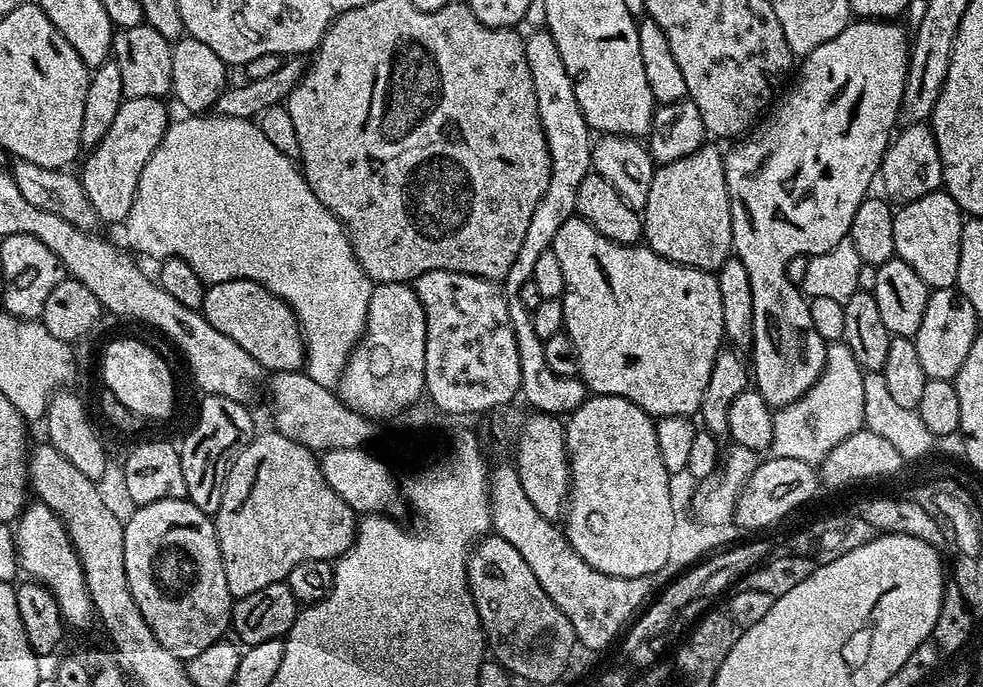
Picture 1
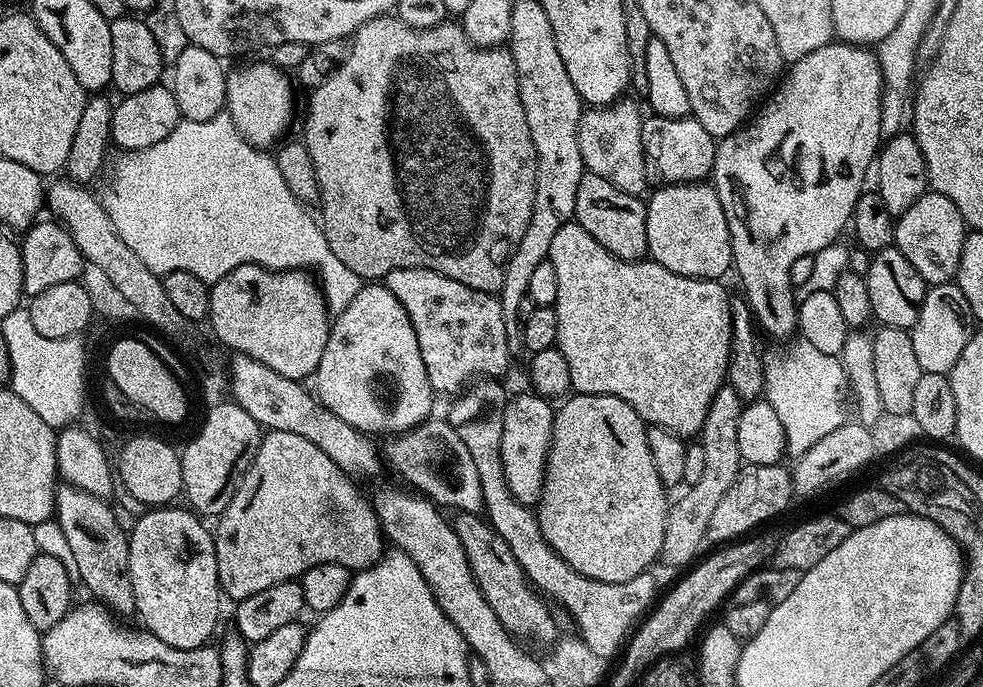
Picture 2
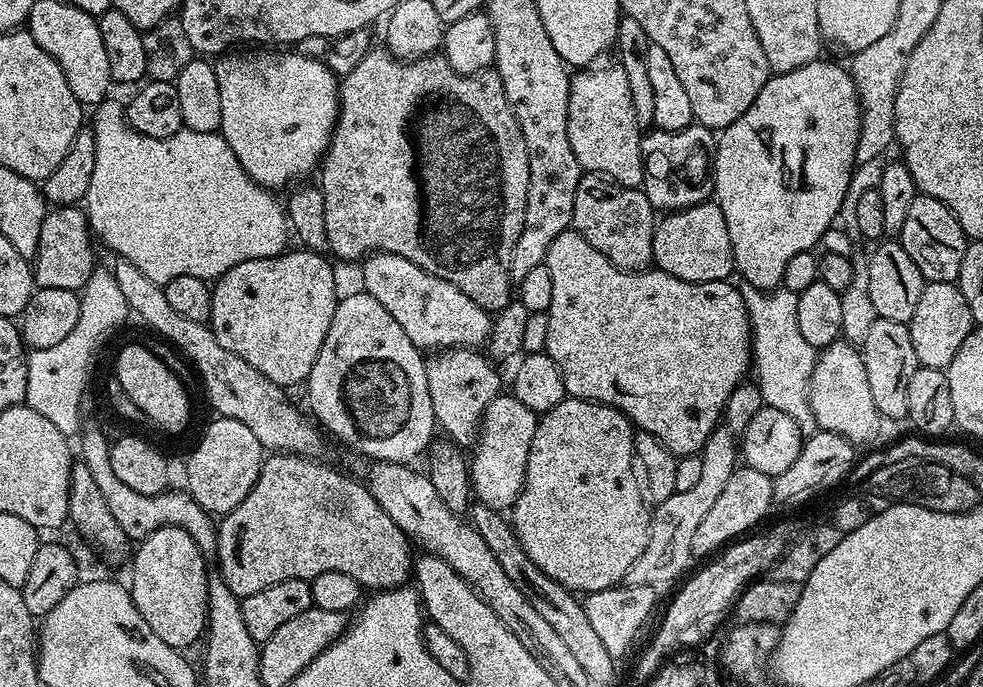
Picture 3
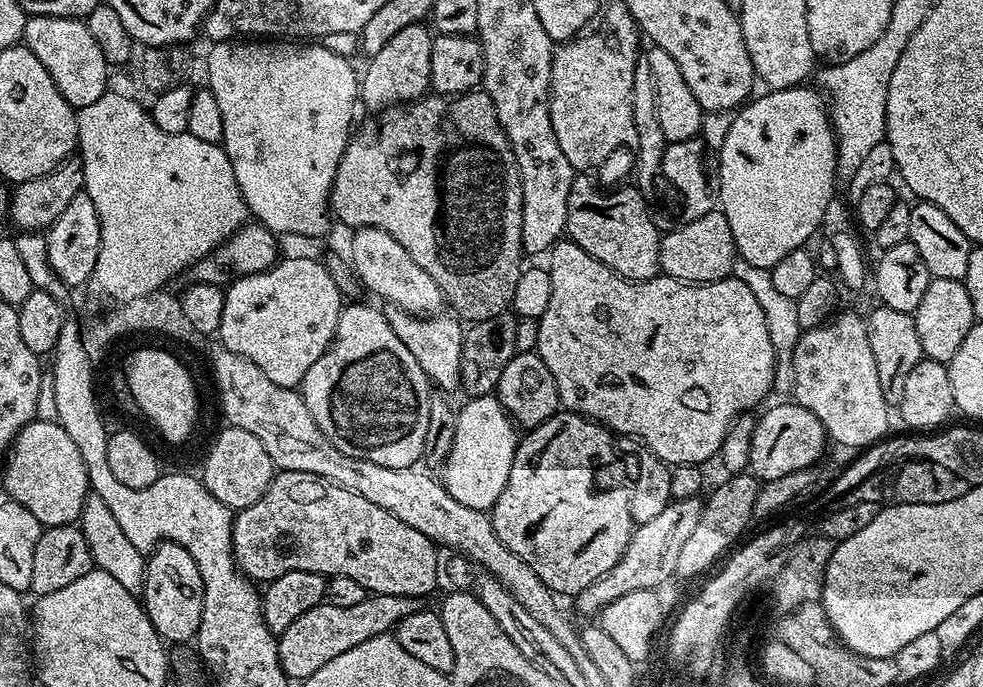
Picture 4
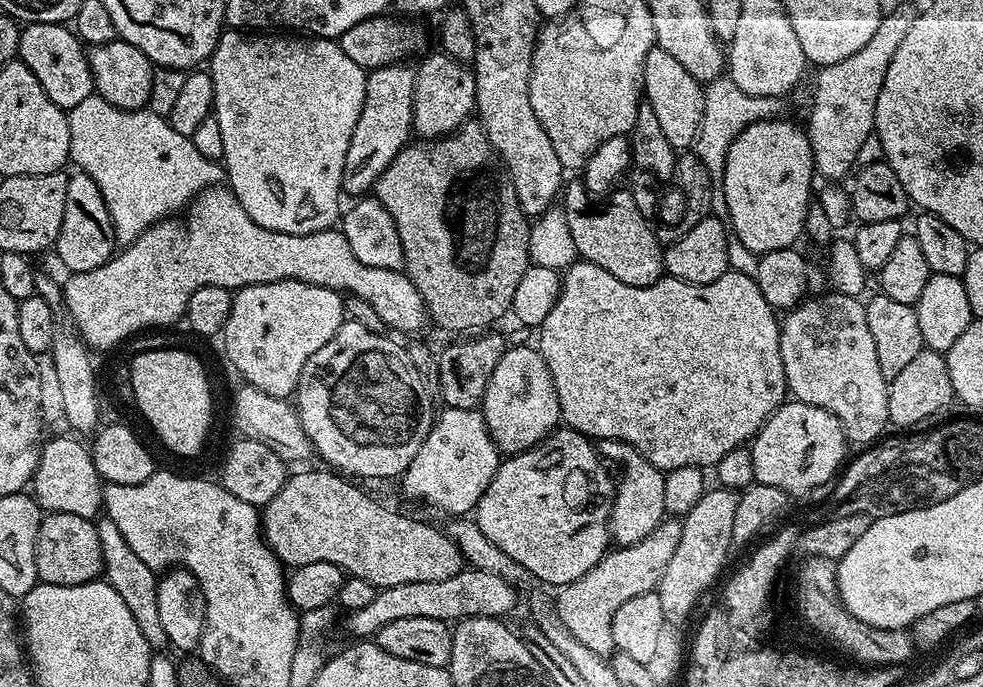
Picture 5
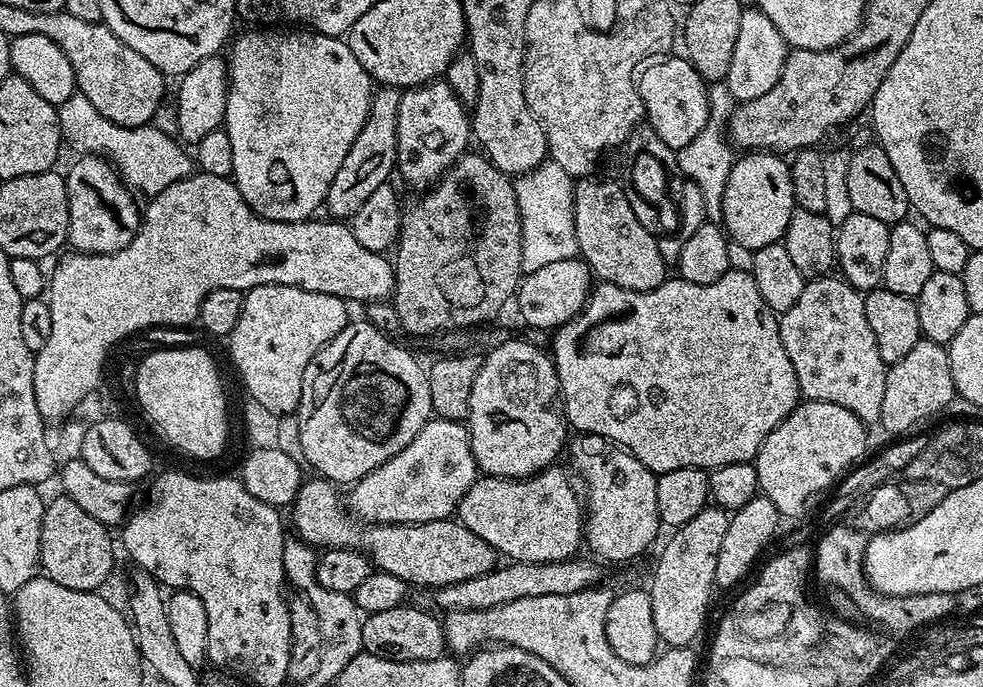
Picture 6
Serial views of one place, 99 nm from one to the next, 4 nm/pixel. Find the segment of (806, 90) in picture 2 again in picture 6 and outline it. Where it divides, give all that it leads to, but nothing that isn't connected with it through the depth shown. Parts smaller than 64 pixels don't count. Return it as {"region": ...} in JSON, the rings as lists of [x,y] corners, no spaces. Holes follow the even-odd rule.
{"region":[[[755,150],[740,157],[732,165],[724,197],[720,199],[719,211],[724,212],[723,227],[735,243],[753,250],[779,244],[784,239],[786,226],[790,226],[792,213],[798,208],[789,161],[780,154]]]}

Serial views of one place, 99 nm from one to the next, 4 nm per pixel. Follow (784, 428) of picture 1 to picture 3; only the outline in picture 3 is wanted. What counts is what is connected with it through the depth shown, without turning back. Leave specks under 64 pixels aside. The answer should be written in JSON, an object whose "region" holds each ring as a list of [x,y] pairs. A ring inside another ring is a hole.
{"region":[[[746,283],[739,285],[746,302],[748,321],[752,327],[752,358],[754,376],[760,385],[765,405],[774,410],[788,412],[798,422],[801,433],[817,431],[816,419],[808,401],[810,374],[816,365],[817,349],[812,348],[798,330],[798,295],[783,286],[775,290],[755,288]]]}

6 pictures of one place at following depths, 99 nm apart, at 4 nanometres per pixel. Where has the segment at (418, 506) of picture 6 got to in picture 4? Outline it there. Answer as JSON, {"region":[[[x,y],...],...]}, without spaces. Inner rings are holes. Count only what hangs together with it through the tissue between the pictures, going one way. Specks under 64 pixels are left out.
{"region":[[[495,395],[473,396],[464,409],[456,412],[456,429],[452,452],[443,465],[442,483],[450,498],[458,498],[470,510],[488,512],[498,502],[498,494],[510,478],[510,465],[518,443],[518,428],[511,416],[504,411]]]}

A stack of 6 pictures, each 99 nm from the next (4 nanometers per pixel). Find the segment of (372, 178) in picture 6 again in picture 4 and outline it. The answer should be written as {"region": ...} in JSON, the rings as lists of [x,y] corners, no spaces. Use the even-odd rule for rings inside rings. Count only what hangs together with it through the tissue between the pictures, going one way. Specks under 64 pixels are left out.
{"region":[[[419,23],[398,30],[398,34],[394,34],[394,38],[390,38],[390,42],[386,42],[386,46],[367,61],[368,69],[358,80],[358,100],[373,114],[418,100],[429,91],[433,33],[424,27],[423,23]]]}

